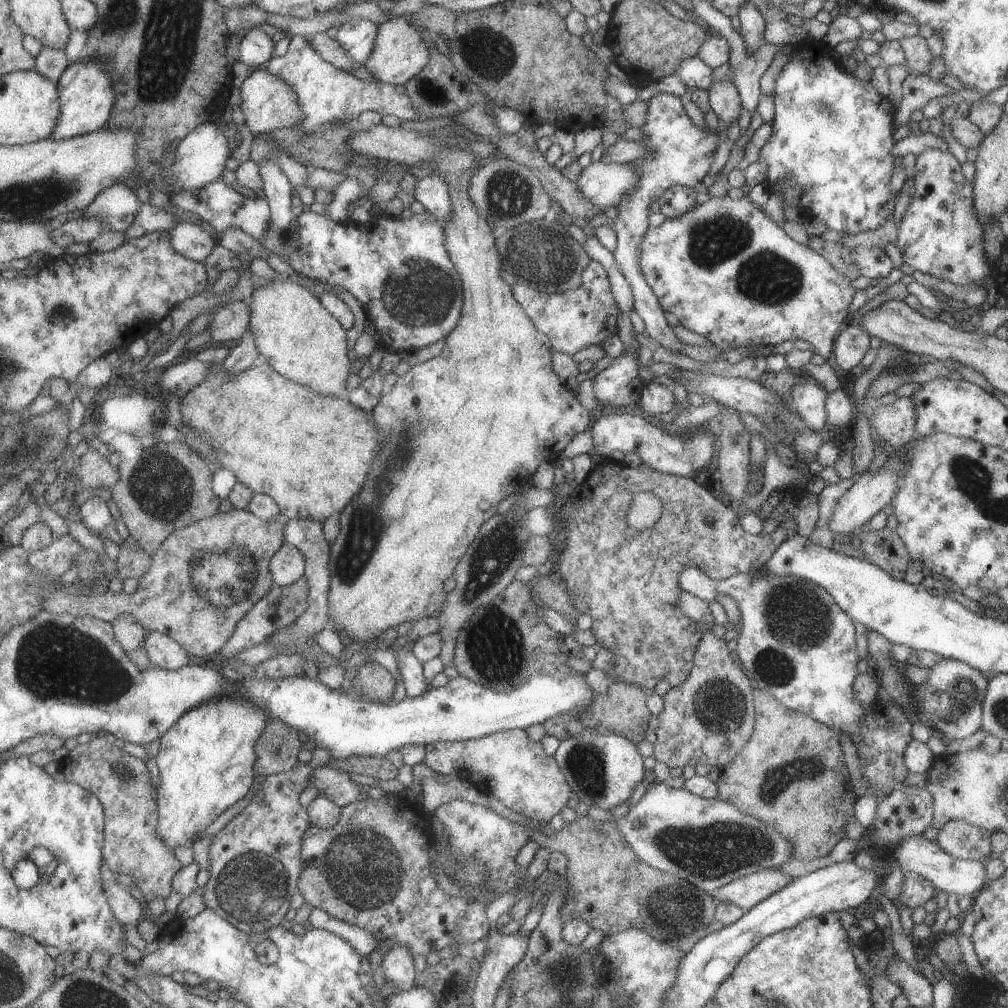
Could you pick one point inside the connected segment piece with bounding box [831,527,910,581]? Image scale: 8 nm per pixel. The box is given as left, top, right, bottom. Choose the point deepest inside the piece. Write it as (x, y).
(882, 548)

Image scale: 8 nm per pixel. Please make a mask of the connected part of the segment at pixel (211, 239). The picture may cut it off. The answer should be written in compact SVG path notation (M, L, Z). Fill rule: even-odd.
M181 222L177 224L171 234L171 242L175 251L183 254L185 258L205 263L205 260L213 254L219 239L209 232L204 232L199 224L193 222Z

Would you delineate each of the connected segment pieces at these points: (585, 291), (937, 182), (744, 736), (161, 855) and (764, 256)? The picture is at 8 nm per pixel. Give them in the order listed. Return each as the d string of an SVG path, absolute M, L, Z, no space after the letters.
M590 259L588 266L581 272L579 287L557 292L542 293L523 282L511 286L513 298L523 308L525 316L535 324L539 332L547 336L552 351L573 356L578 350L595 344L603 345L607 338L617 333L617 318L621 312L615 305L608 277L599 262Z
M925 148L921 154L917 154L913 168L915 174L909 190L911 200L897 227L896 247L903 261L921 274L945 280L954 286L963 288L974 285L985 288L985 285L982 285L984 278L993 278L995 274L991 272L983 247L983 224L979 224L979 218L975 216L973 208L973 186L963 178L959 162L949 152Z
M709 628L702 634L693 656L693 665L687 676L681 684L673 686L667 690L662 698L663 710L657 714L659 721L656 733L656 740L653 743L653 757L655 762L662 762L669 769L684 766L693 766L707 764L710 767L721 768L733 760L735 754L743 748L752 734L754 726L754 701L753 686L749 678L743 674L739 664L731 658L731 652L727 649L726 642L714 636Z
M101 734L97 738L92 738L87 744L77 745L68 754L69 762L67 766L63 766L63 772L69 784L83 786L102 801L106 813L106 842L103 857L111 870L117 874L129 875L135 886L143 892L146 902L153 902L155 898L167 900L174 892L173 878L185 866L179 862L173 848L169 848L157 832L157 826L159 826L158 786L153 786L146 762L107 742L106 737L106 734Z
M744 194L739 200L731 200L727 196L719 198L709 198L709 200L696 204L692 209L688 209L684 214L673 219L665 219L657 227L648 226L647 232L641 238L639 244L639 270L647 282L647 286L653 290L657 303L665 312L673 314L677 317L679 325L685 329L701 335L707 340L713 342L717 349L729 350L735 347L757 348L764 346L775 346L785 340L796 341L804 340L810 345L814 354L819 354L823 360L827 360L832 353L833 342L837 333L844 326L843 320L847 320L847 312L852 302L852 296L856 290L851 286L849 279L841 276L823 256L814 252L806 245L794 242L781 230L777 224L769 220L767 216L755 204L753 204L748 196Z

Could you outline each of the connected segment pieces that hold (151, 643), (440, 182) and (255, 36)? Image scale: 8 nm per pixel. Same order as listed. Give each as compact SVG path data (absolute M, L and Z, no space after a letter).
M159 632L152 633L144 647L154 667L177 671L191 663L187 649L171 636Z
M432 174L417 180L413 196L440 224L451 216L450 196L447 194L447 184L443 178L438 179Z
M252 29L241 44L241 61L250 69L264 68L275 57L275 42L265 30Z

